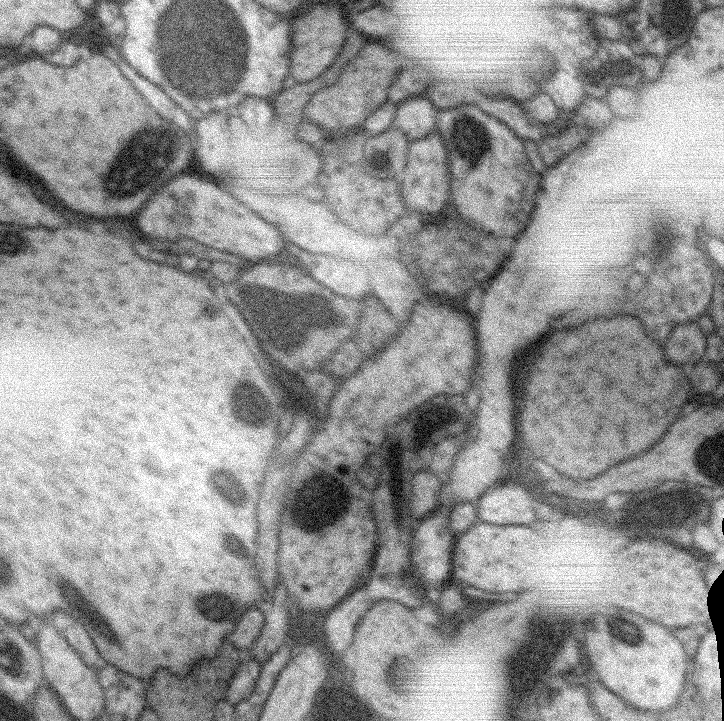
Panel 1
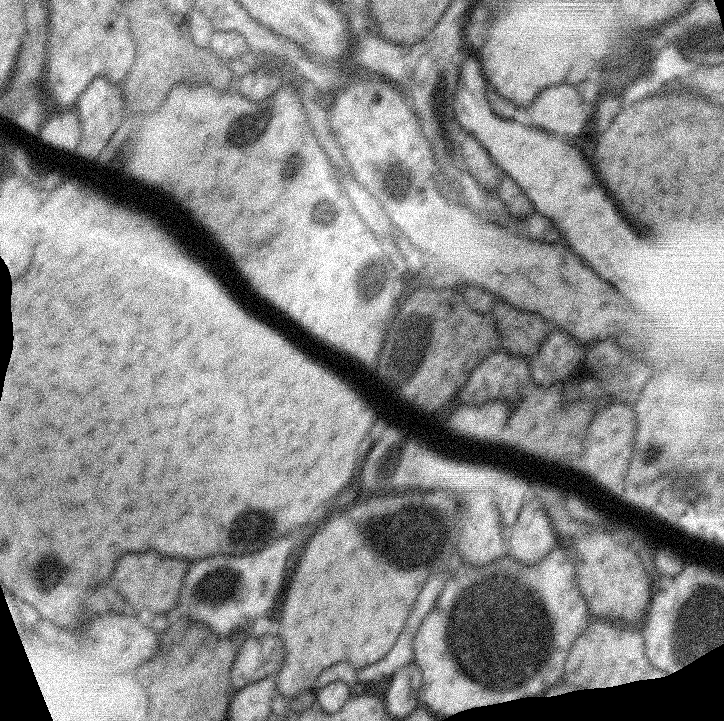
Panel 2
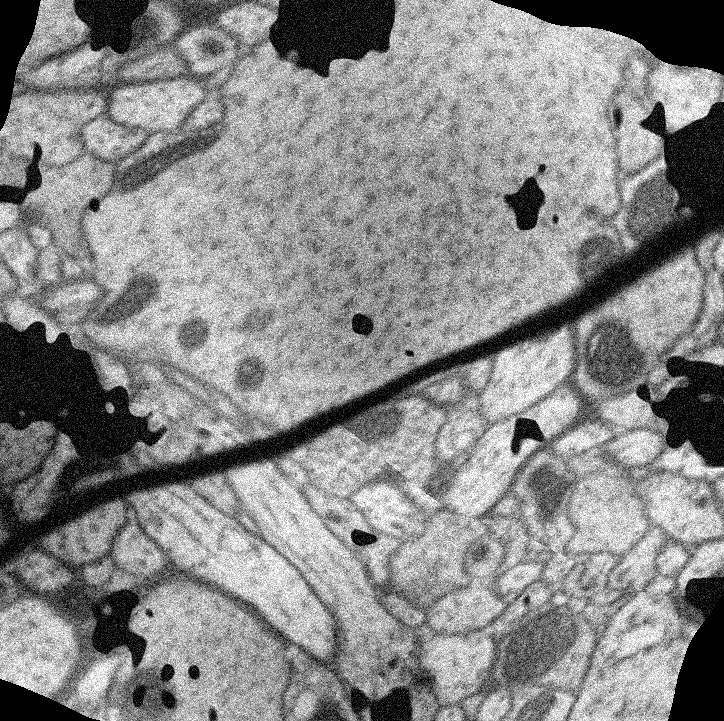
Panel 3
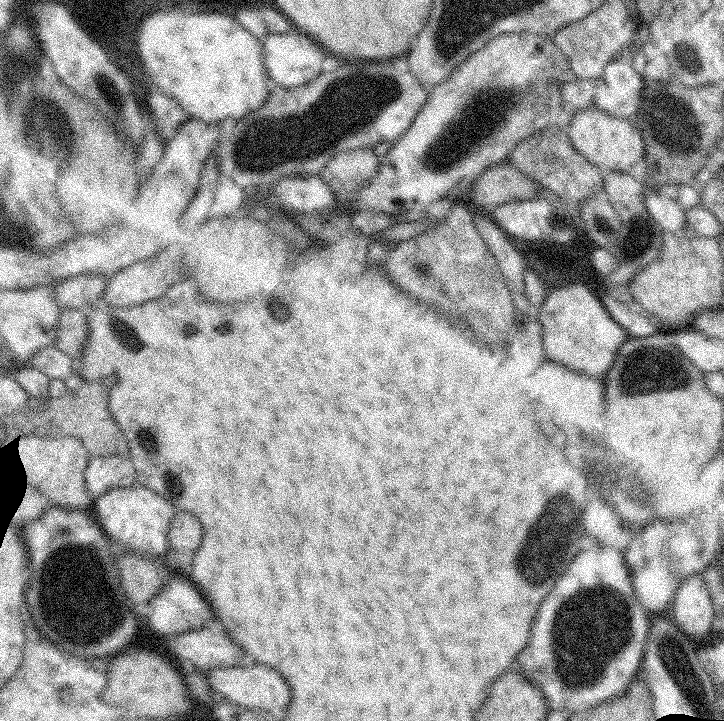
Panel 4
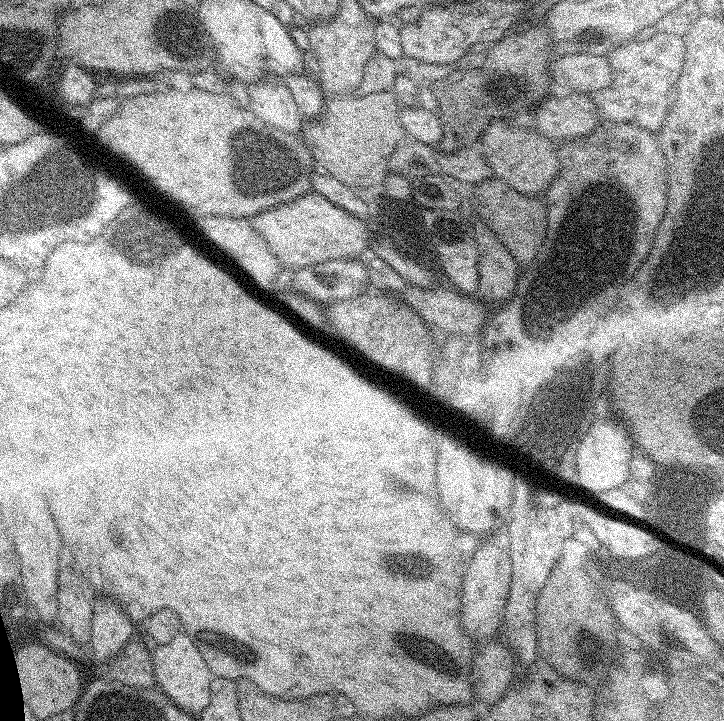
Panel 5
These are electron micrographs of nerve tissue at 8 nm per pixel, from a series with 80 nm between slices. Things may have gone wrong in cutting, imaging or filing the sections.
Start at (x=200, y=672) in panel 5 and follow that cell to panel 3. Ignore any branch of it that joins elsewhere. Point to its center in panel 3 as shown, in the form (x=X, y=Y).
(x=152, y=106)

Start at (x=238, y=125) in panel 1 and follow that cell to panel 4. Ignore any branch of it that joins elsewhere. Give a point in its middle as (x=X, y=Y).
(x=632, y=320)

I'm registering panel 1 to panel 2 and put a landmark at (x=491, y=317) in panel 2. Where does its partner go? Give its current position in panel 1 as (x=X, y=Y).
(x=355, y=327)

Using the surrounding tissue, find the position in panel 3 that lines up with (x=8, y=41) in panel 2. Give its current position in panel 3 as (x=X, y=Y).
(x=39, y=50)

